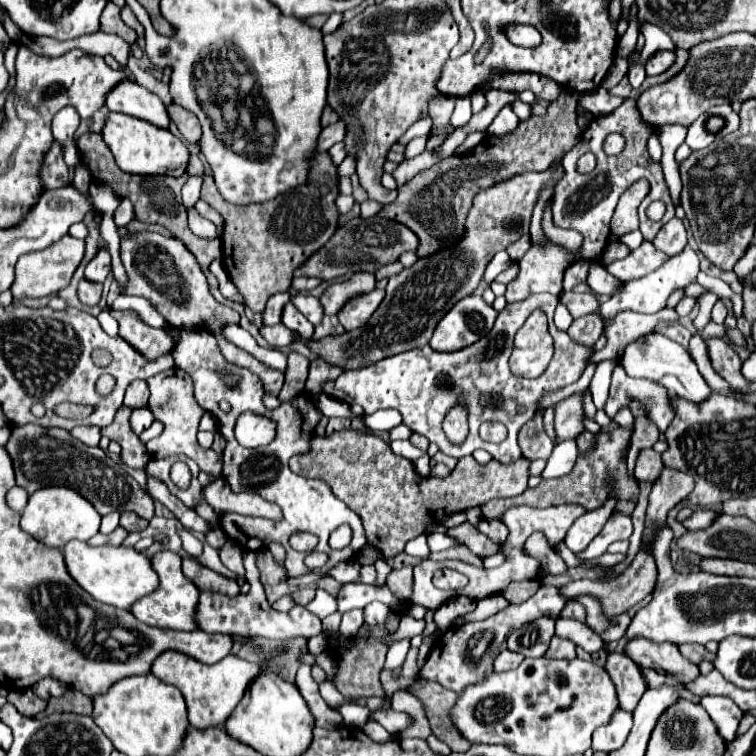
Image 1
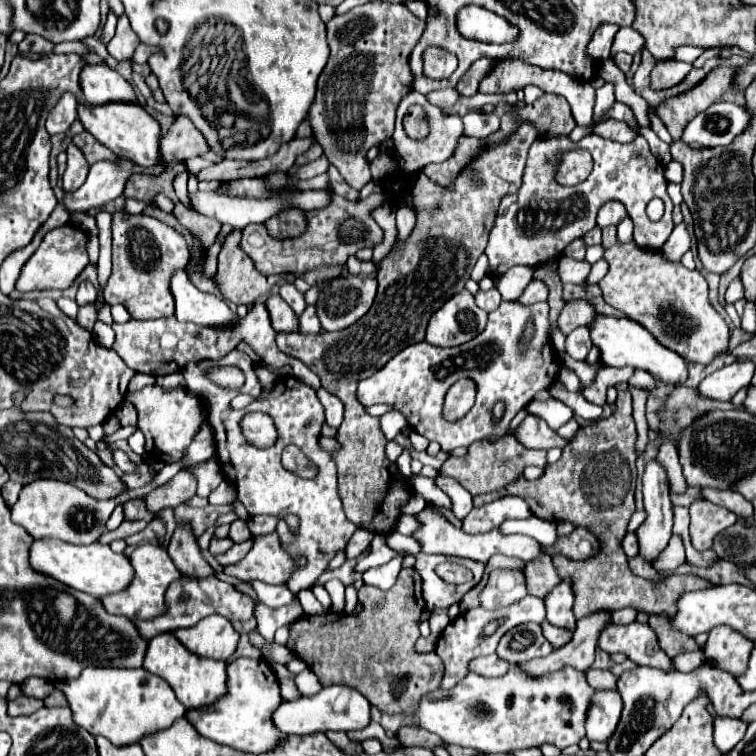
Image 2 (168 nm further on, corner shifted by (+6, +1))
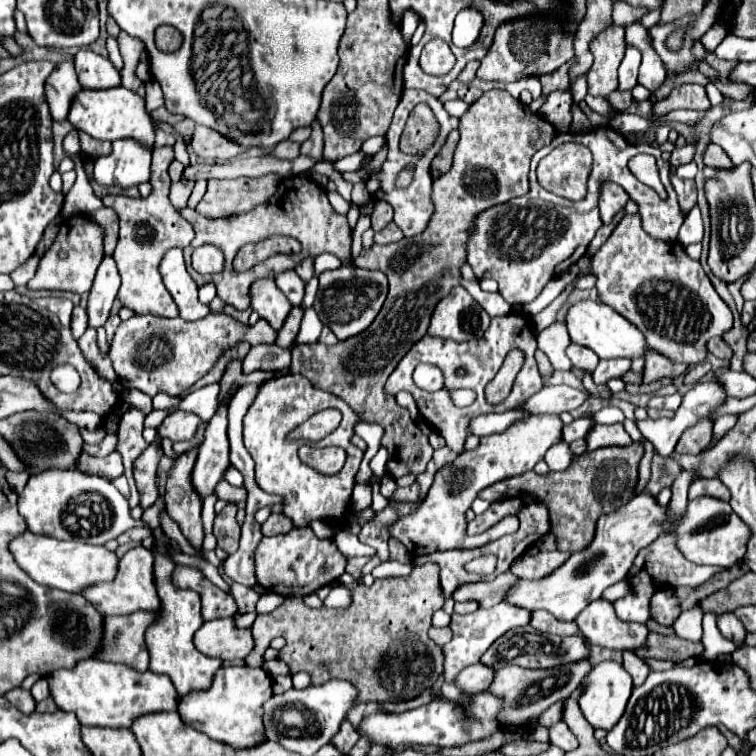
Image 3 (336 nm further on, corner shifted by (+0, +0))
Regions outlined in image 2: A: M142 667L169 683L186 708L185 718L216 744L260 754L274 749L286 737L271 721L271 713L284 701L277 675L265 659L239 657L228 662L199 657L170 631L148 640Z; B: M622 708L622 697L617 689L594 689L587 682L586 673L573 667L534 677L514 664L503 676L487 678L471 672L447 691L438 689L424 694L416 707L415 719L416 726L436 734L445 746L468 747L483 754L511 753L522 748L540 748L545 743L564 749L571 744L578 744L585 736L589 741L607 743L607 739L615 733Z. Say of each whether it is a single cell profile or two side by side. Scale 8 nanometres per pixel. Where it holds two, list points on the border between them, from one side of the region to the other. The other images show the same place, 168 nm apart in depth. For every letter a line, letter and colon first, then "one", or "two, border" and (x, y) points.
A: two, border (228, 662), (225, 669), (225, 693), (210, 704), (186, 710)
B: two, border (595, 689), (585, 714), (584, 731), (586, 735)

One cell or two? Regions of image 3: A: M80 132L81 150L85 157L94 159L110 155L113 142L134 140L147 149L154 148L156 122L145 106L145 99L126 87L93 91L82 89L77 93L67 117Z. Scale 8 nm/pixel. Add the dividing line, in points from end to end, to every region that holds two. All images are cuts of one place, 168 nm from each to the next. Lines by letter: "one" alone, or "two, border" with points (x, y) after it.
A: two, border (80, 132), (84, 131), (94, 138), (111, 144)

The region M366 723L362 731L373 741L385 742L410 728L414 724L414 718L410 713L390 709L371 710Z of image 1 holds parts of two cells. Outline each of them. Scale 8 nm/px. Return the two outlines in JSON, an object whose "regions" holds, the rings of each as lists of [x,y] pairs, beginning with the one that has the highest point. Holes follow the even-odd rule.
{"regions":[[[[390,709],[370,711],[369,718],[375,719],[392,734],[398,736],[403,730],[410,728],[414,724],[414,718],[410,713],[397,712]]],[[[369,718],[366,723],[367,724],[364,725],[362,731],[365,732],[365,734],[368,735],[370,739],[373,739],[373,741],[385,742],[392,740],[393,735],[389,734],[385,727],[383,727],[381,723],[375,721],[375,719]]]]}

